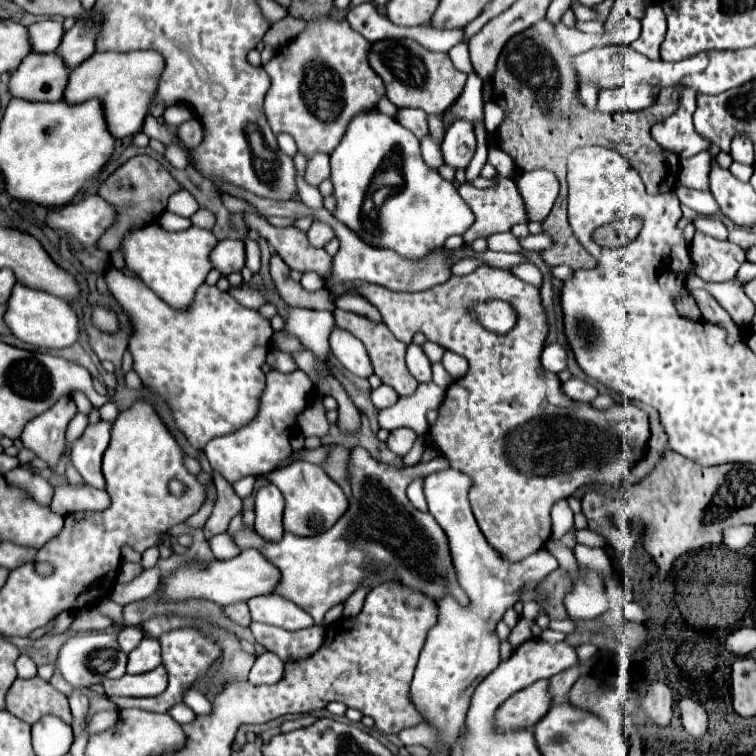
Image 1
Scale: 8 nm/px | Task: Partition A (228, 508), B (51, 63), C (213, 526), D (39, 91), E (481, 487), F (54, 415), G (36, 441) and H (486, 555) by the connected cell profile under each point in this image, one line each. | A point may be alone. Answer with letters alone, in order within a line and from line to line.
A C
B D
E
F G
H

